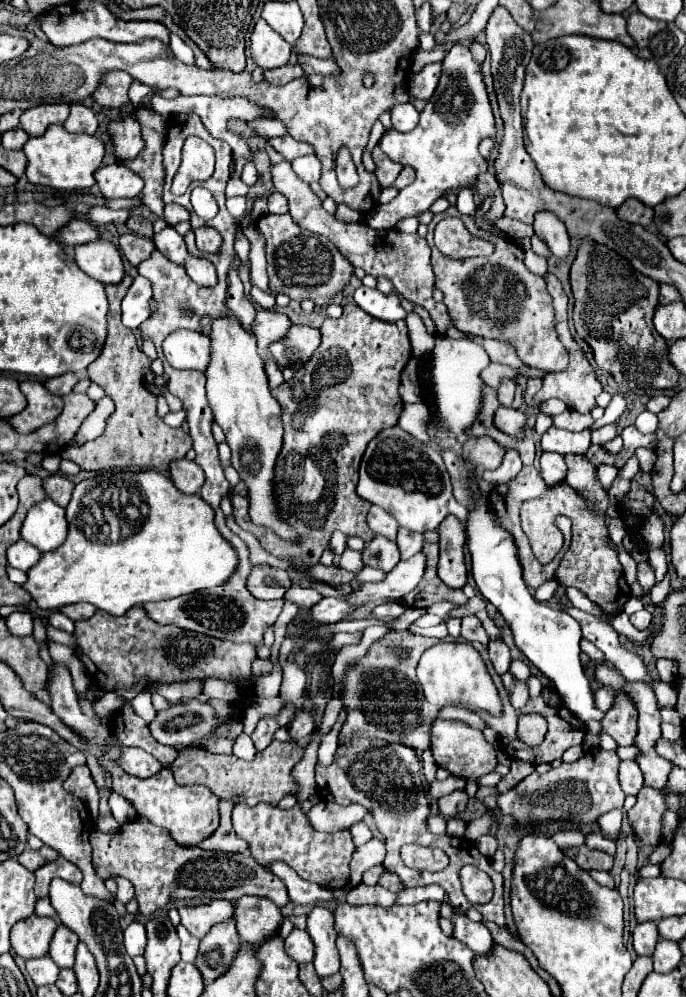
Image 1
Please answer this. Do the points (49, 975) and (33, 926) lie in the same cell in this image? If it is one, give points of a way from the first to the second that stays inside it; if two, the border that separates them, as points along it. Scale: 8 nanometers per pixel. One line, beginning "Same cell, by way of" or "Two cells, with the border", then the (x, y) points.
Two cells, with the border (26, 961), (38, 957), (45, 957), (46, 955), (48, 955)

